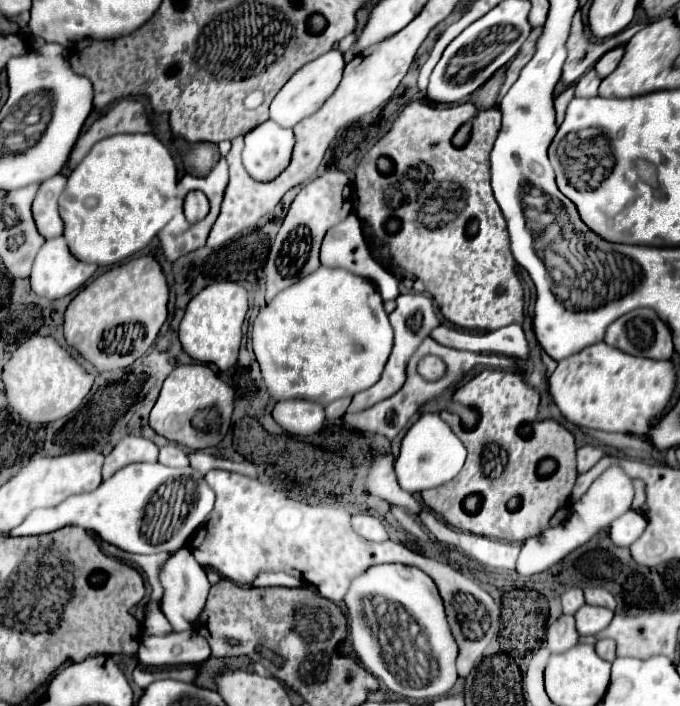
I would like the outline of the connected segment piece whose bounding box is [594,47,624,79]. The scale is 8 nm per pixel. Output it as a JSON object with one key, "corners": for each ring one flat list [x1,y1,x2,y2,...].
{"corners":[[618,47,618,49,608,51,608,53,606,53,598,63,596,63,596,67,594,67,596,73,598,73,598,77,600,77,600,79,608,77,608,75,618,67,622,55,624,55,624,47]]}

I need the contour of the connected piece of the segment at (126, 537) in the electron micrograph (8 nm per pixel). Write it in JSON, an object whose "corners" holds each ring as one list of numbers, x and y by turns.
{"corners":[[132,463,86,495,72,495,58,507,32,511,10,535,40,535,66,525,78,525,126,553,174,553,204,523,212,505,212,489,192,467,176,469,160,463]]}

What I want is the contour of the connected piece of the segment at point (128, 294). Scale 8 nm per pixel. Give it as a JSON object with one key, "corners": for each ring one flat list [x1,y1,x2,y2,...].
{"corners":[[150,255,130,259,118,267,112,267,110,271,96,277,88,287,84,287,68,305,64,313,64,337,70,347,76,347,78,353,92,363,100,373,112,371,118,367,132,365,138,357,142,357,152,341,156,339,162,323,168,317,168,285,166,277,162,273,162,267,158,261]]}

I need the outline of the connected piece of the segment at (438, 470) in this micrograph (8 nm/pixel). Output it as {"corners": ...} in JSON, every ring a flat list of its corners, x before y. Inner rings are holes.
{"corners":[[424,413,404,435,400,445,400,455,396,459,396,477,404,491,420,493,426,489,440,487,452,481,462,469,466,459,466,449,462,441,452,433,452,429,440,419,438,413]]}

